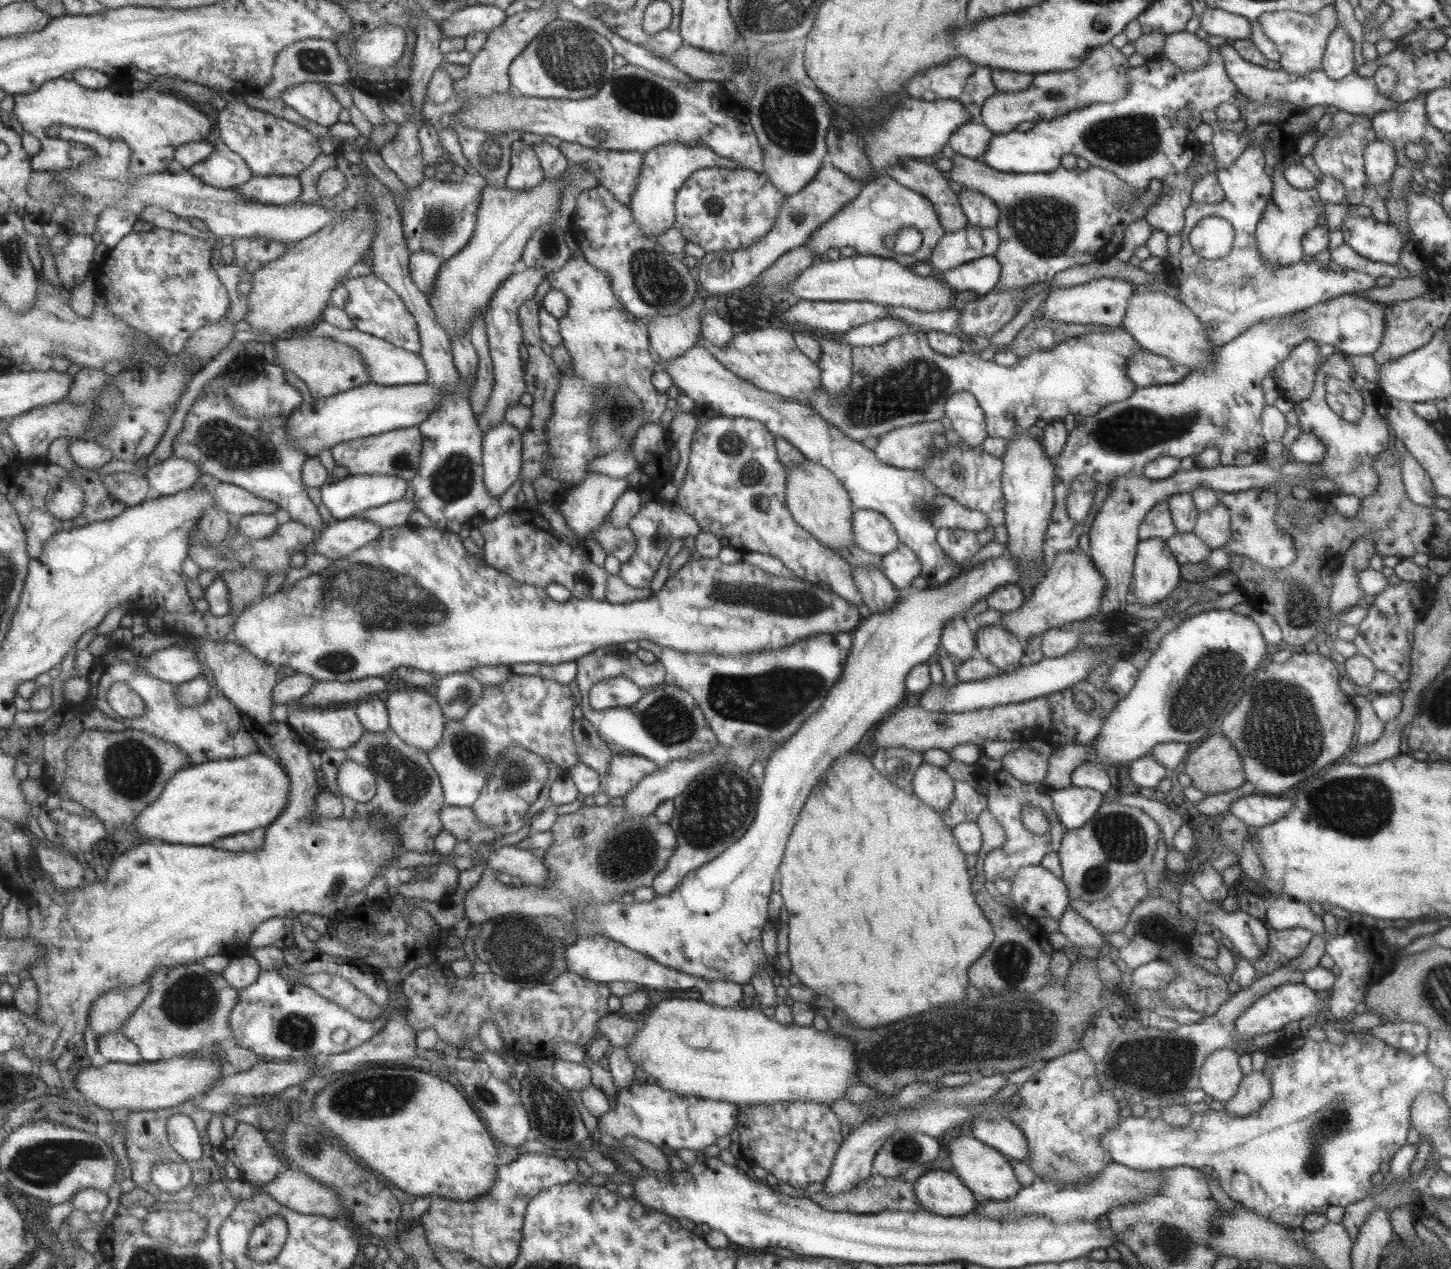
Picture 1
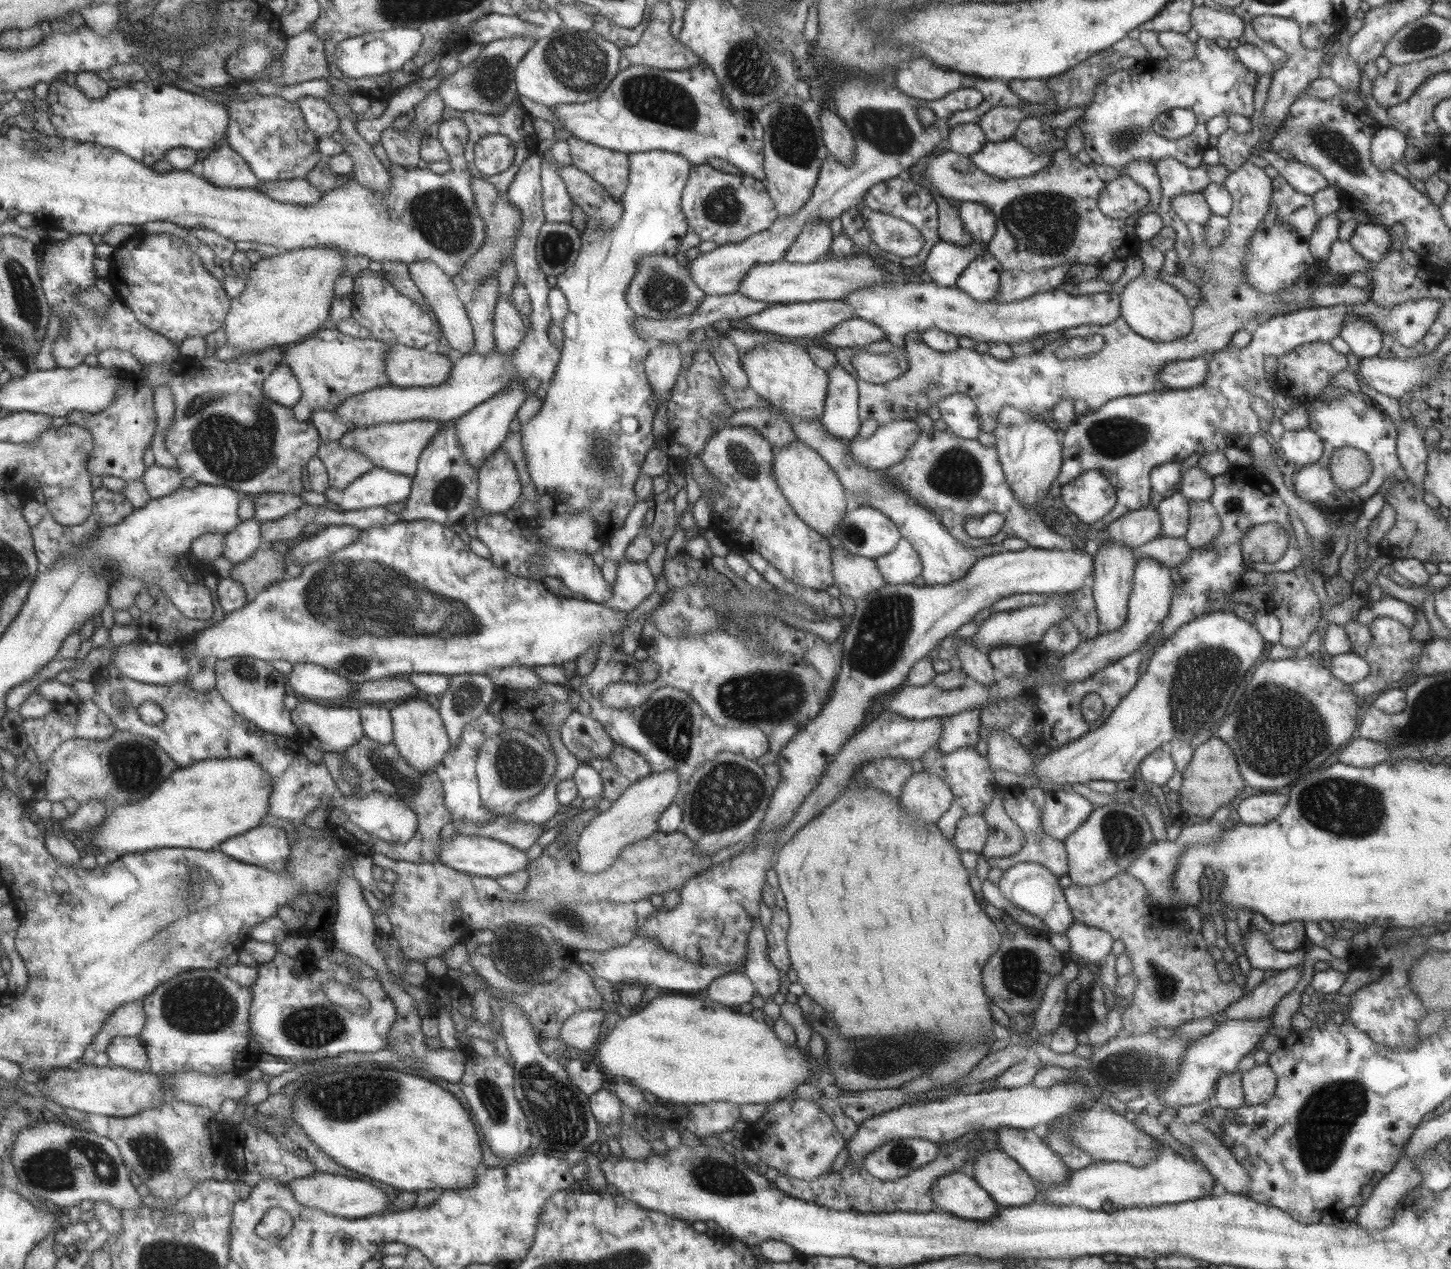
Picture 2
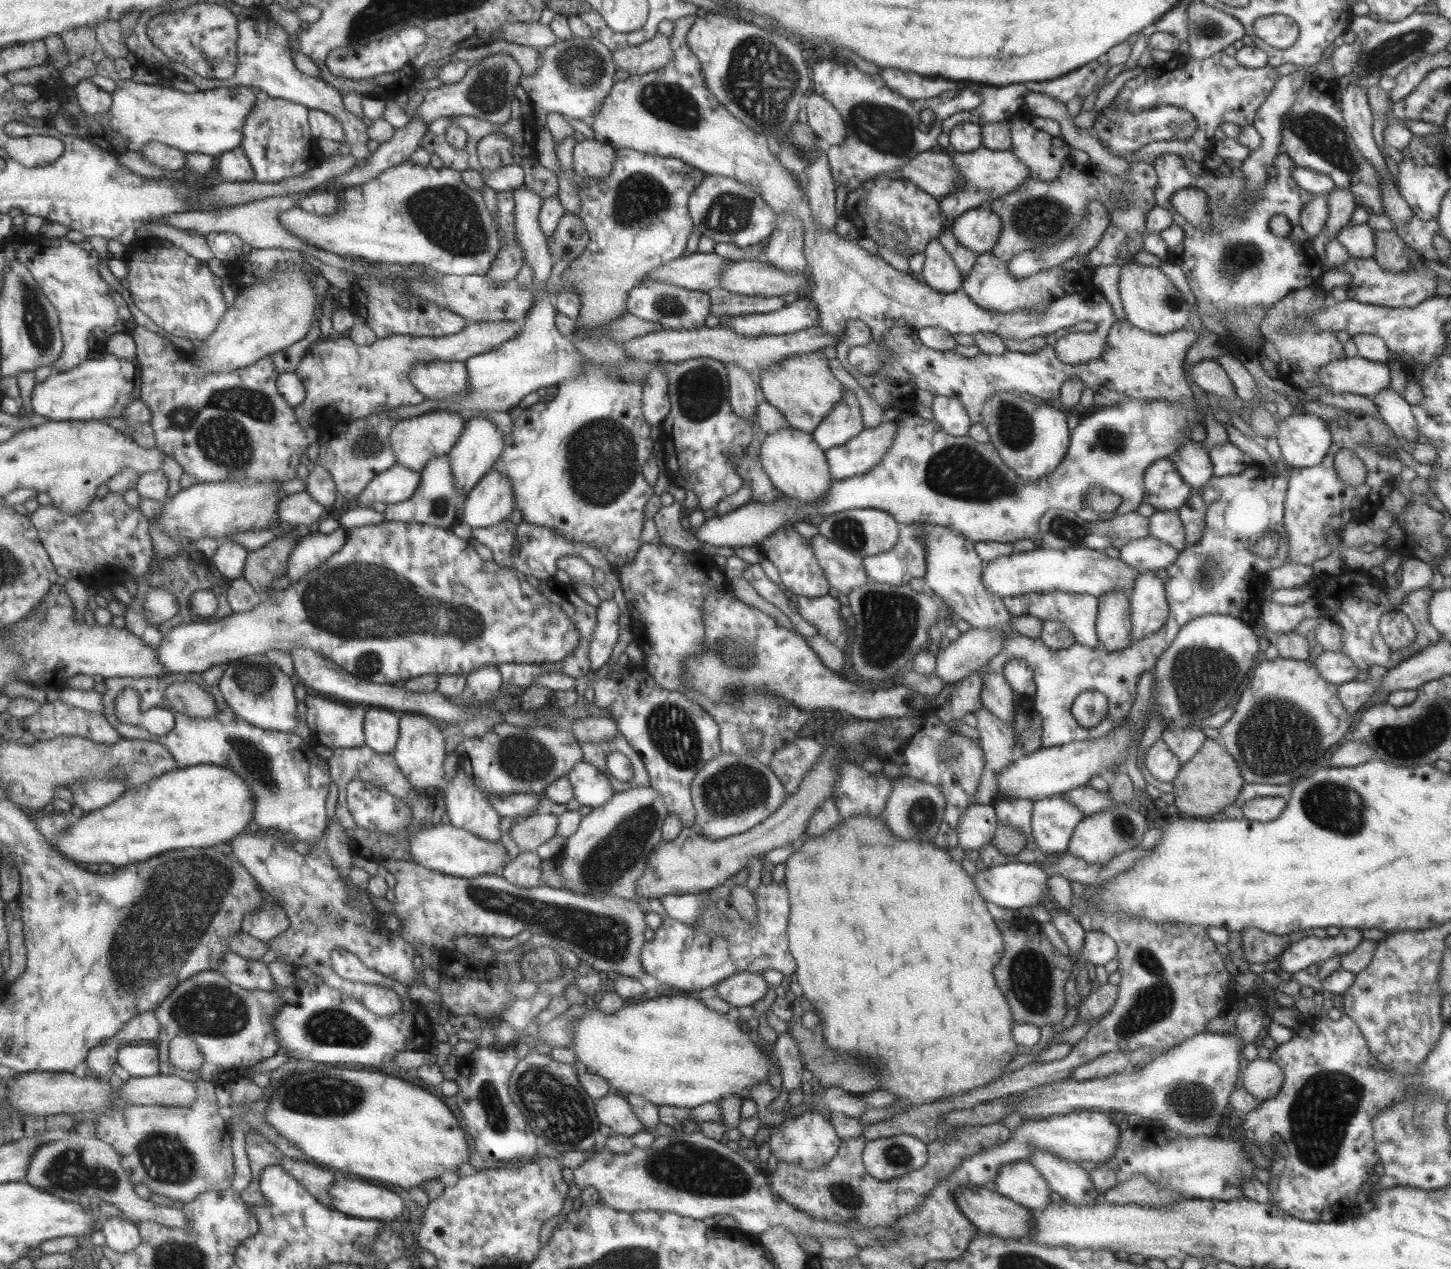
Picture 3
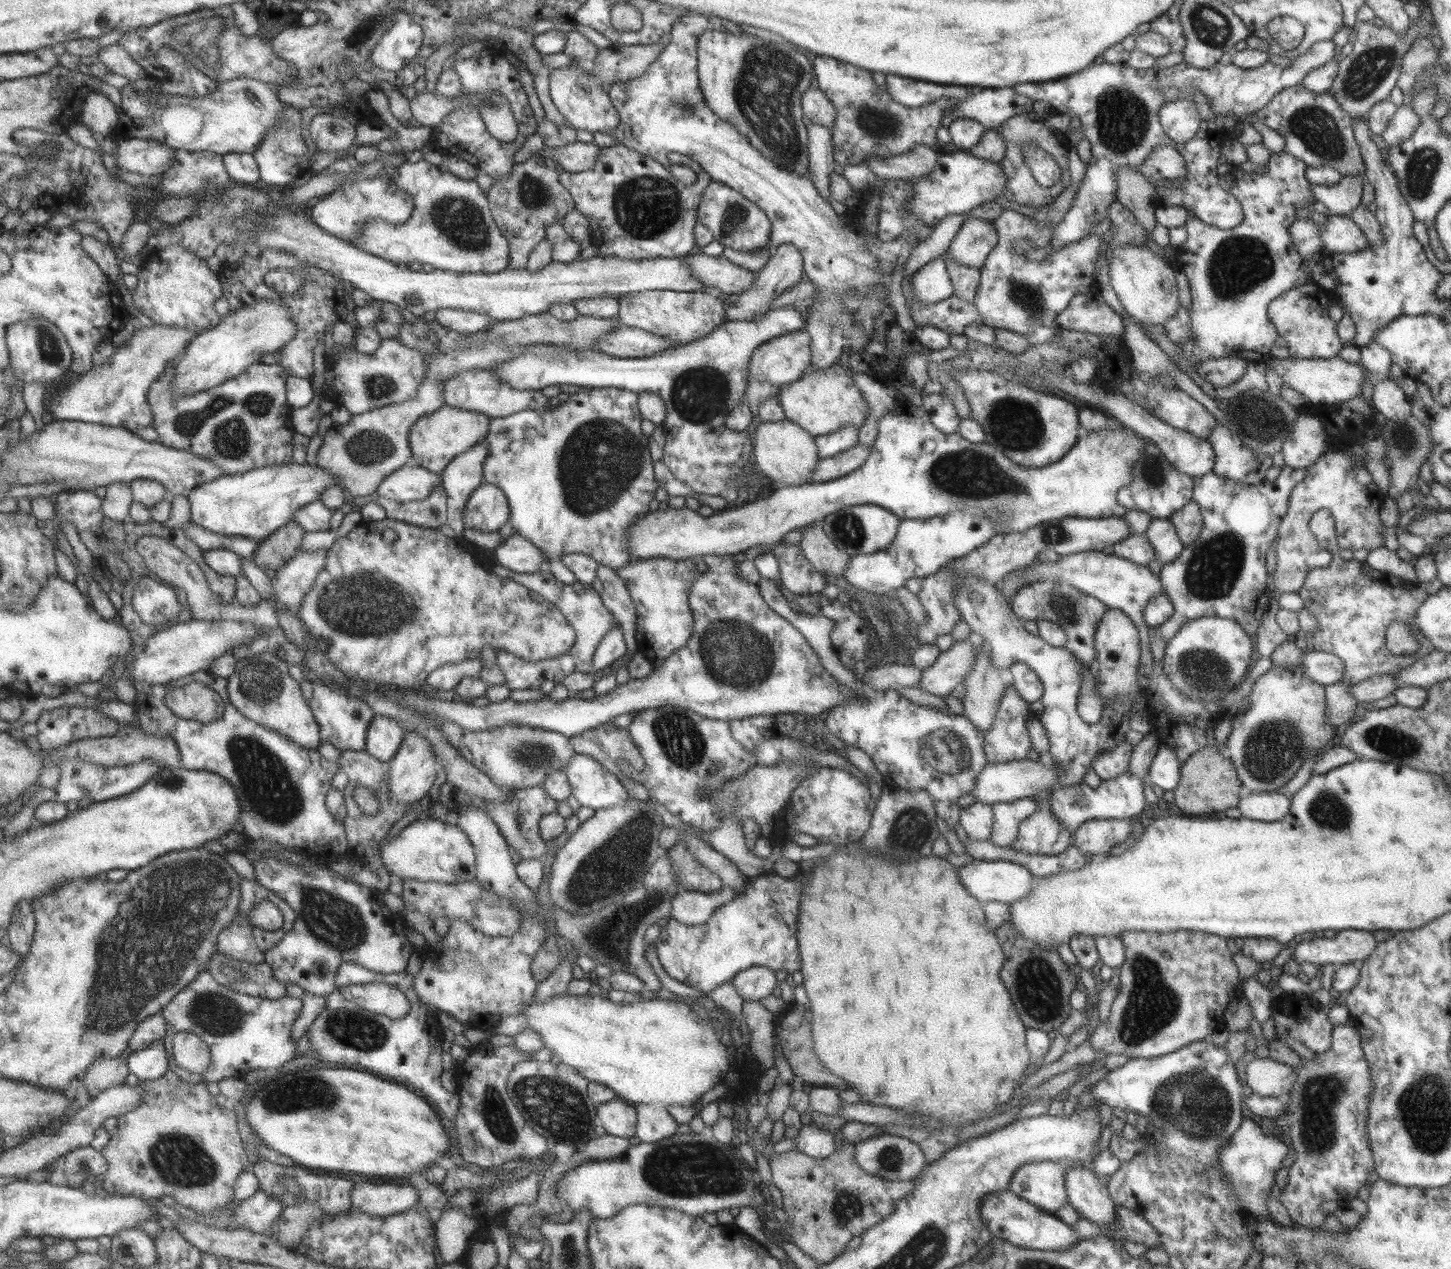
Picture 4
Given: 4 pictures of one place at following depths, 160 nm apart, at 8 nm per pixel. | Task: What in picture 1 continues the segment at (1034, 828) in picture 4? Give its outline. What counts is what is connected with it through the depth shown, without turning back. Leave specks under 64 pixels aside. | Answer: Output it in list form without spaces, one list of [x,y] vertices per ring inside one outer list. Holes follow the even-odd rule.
[[[1073,785],[1062,789],[1051,789],[1049,796],[1057,818],[1066,830],[1083,826],[1104,801],[1102,794],[1097,790]]]

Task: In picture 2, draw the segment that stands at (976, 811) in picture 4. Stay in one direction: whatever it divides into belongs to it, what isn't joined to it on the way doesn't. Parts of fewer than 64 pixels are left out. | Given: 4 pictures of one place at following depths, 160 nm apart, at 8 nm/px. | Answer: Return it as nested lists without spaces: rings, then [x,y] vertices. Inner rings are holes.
[[[970,814],[957,821],[952,843],[960,850],[979,854],[987,838],[987,824],[981,814]]]

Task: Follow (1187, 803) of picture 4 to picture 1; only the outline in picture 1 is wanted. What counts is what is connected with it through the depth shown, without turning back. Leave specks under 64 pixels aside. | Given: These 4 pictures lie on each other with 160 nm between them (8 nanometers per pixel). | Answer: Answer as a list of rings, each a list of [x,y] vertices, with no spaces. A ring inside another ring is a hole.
[[[1216,730],[1185,756],[1183,772],[1190,776],[1191,785],[1201,790],[1204,796],[1239,788],[1246,781],[1240,754],[1229,739]]]

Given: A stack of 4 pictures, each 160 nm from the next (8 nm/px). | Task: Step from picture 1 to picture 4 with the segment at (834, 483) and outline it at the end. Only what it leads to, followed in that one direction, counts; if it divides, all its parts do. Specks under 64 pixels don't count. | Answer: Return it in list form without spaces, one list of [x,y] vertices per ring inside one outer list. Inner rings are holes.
[[[790,421],[760,422],[751,431],[752,462],[757,472],[779,486],[799,486],[813,475],[817,465],[817,448],[814,437]]]

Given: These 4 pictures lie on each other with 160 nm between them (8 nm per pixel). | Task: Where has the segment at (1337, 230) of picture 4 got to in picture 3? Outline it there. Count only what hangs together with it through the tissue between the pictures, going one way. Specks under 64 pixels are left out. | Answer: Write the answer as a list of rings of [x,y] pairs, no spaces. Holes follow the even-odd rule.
[[[1367,223],[1363,224],[1346,224],[1337,234],[1336,238],[1341,246],[1351,257],[1371,258],[1375,252],[1375,235]]]

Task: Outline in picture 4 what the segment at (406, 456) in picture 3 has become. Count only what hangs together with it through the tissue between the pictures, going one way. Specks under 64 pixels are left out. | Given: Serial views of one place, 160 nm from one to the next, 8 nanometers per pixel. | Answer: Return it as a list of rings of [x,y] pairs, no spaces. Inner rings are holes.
[[[446,405],[417,418],[409,430],[409,449],[411,449],[412,464],[439,474],[445,466],[457,457],[471,449],[476,442],[486,440],[490,418],[473,410],[455,409]]]

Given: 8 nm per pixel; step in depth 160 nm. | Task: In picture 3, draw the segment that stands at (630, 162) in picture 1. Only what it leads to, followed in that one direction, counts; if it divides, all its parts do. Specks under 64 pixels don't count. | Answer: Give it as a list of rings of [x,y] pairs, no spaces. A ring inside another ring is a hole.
[[[583,139],[572,148],[572,163],[575,174],[582,178],[603,178],[609,174],[615,158],[615,149],[597,142]]]

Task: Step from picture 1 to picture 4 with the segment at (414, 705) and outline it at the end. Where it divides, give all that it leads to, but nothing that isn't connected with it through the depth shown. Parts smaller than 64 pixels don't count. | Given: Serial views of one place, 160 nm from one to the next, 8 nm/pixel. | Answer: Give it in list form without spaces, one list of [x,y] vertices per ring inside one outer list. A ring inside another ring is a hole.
[[[407,731],[399,752],[390,763],[392,764],[391,774],[389,774],[390,798],[409,806],[427,794],[427,790],[433,786],[437,766],[439,766],[433,754],[432,744],[417,731]]]

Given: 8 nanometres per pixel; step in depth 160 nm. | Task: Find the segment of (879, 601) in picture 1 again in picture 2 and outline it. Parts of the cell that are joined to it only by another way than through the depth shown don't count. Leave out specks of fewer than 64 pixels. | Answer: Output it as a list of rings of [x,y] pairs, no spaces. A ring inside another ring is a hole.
[[[832,548],[830,559],[832,585],[853,601],[863,600],[886,583],[878,572],[874,559],[851,554],[843,548]]]

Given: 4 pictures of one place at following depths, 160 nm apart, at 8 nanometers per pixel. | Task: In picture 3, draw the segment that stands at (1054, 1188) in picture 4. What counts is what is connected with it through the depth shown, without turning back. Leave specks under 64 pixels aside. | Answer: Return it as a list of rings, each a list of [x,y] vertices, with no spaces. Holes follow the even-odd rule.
[[[1018,1160],[998,1166],[992,1180],[994,1191],[1031,1211],[1040,1211],[1050,1201],[1048,1184],[1028,1161]]]

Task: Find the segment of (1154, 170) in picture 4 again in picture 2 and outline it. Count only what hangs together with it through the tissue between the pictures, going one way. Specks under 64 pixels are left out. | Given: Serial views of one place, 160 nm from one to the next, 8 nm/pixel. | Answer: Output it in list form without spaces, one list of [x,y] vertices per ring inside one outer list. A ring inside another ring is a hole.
[[[1198,37],[1195,43],[1195,57],[1190,60],[1179,61],[1167,56],[1164,60],[1153,60],[1146,57],[1141,61],[1135,61],[1133,68],[1114,69],[1109,72],[1101,82],[1096,85],[1092,101],[1086,106],[1082,116],[1076,119],[1081,132],[1083,149],[1093,163],[1105,164],[1122,172],[1122,168],[1135,162],[1136,159],[1148,159],[1157,162],[1162,158],[1174,158],[1177,162],[1195,168],[1199,166],[1201,156],[1209,147],[1206,131],[1208,118],[1217,115],[1238,114],[1249,118],[1253,112],[1253,88],[1258,75],[1242,66],[1231,48],[1219,48],[1213,40]],[[1171,108],[1189,109],[1196,116],[1196,125],[1186,136],[1179,140],[1169,141],[1163,139],[1160,134],[1154,133],[1153,121],[1166,110]]]

